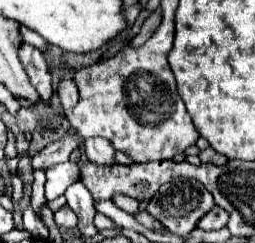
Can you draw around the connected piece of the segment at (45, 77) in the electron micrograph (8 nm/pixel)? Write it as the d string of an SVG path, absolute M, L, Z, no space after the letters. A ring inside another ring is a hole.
M20 43L18 59L20 59L32 87L36 87L38 95L42 97L42 101L50 103L52 93L54 93L52 91L52 77L50 77L50 71L48 71L48 65L46 65L42 53L28 43Z

